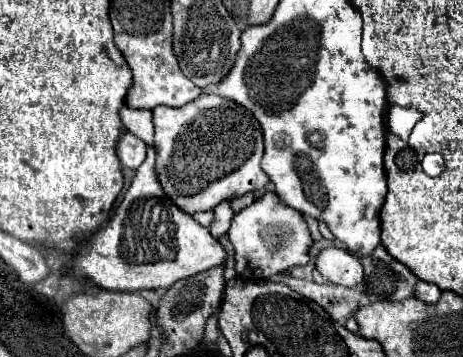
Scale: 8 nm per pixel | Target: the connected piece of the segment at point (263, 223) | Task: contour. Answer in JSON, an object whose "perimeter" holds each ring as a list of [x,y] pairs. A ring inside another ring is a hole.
{"perimeter":[[[265,193],[249,207],[235,213],[227,237],[235,249],[235,271],[245,279],[269,279],[291,267],[307,265],[313,245],[303,213],[285,205],[275,193]]]}

